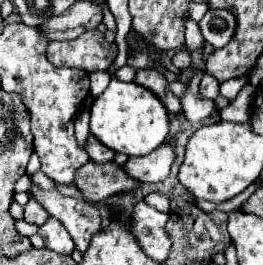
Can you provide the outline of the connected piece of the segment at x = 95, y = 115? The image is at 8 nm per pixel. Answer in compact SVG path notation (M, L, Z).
M111 79L109 87L95 99L91 107L91 133L117 153L131 157L149 155L161 143L165 143L169 135L169 113L153 91L133 81L123 83L119 79Z

